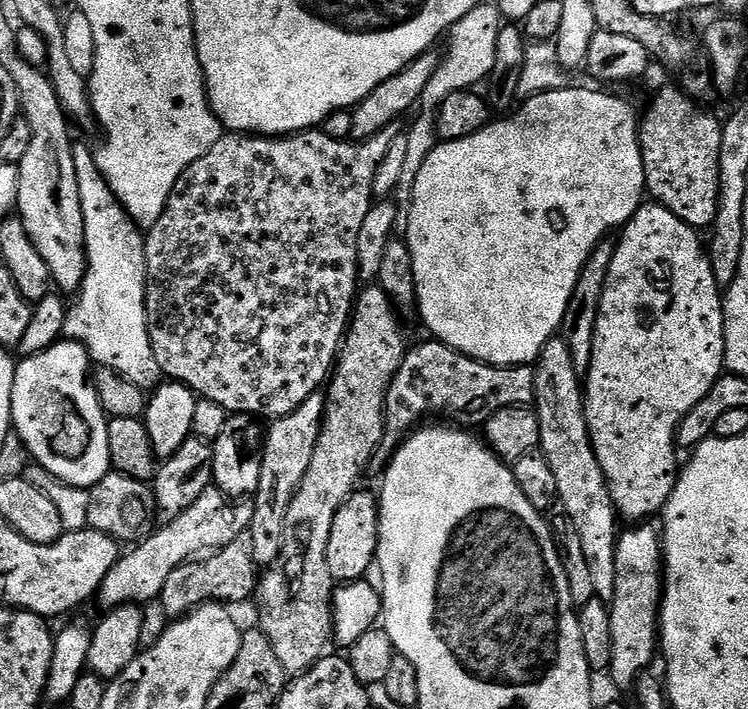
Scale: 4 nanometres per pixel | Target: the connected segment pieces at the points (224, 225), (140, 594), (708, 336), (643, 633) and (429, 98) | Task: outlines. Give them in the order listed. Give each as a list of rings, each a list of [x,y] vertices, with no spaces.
[[[399,123],[391,124],[378,130],[378,134],[358,141],[351,138],[335,140],[323,130],[293,132],[290,136],[275,138],[259,134],[221,134],[218,142],[214,142],[214,146],[210,146],[198,162],[186,166],[178,182],[174,182],[174,190],[170,190],[162,218],[147,229],[144,237],[147,276],[145,308],[148,311],[150,342],[154,358],[169,381],[185,384],[197,397],[218,402],[218,406],[230,414],[244,413],[251,418],[279,418],[290,414],[298,410],[306,398],[325,387],[338,359],[358,295],[358,234],[374,203],[372,183],[378,166],[389,151],[390,142],[402,135],[400,127]]]
[[[215,486],[209,487],[184,514],[174,519],[174,522],[170,522],[169,525],[164,527],[157,527],[151,535],[141,539],[133,547],[137,547],[133,552],[125,551],[121,555],[120,560],[110,570],[110,574],[106,574],[104,584],[98,593],[98,600],[101,600],[105,604],[103,607],[108,610],[118,608],[122,604],[144,606],[147,605],[147,600],[155,601],[162,594],[162,586],[166,586],[166,578],[170,578],[170,574],[174,574],[174,570],[178,570],[178,566],[189,563],[189,561],[199,557],[201,554],[211,554],[217,548],[230,546],[230,542],[234,542],[234,538],[238,538],[238,534],[251,529],[253,518],[254,503],[233,502],[219,488]]]
[[[645,202],[641,204],[638,211],[628,220],[624,225],[622,231],[619,233],[616,240],[616,249],[614,250],[614,262],[610,262],[610,274],[606,278],[606,290],[602,290],[602,302],[600,303],[600,309],[598,310],[598,322],[596,323],[596,329],[594,330],[594,354],[592,355],[592,361],[588,367],[586,373],[586,383],[583,385],[582,391],[584,393],[584,413],[586,414],[586,422],[588,423],[588,429],[590,430],[590,438],[592,439],[592,445],[594,446],[594,454],[598,458],[598,462],[602,466],[602,474],[606,478],[608,483],[608,489],[612,495],[612,504],[616,507],[617,513],[621,517],[624,516],[628,522],[644,522],[655,514],[663,513],[664,508],[668,504],[670,494],[674,490],[676,485],[676,477],[678,475],[678,463],[676,464],[676,452],[678,453],[678,445],[676,443],[676,430],[680,427],[682,418],[686,418],[686,414],[690,414],[690,410],[694,406],[698,406],[698,402],[702,402],[702,398],[706,398],[708,391],[716,385],[717,380],[720,379],[722,373],[725,371],[724,366],[724,301],[722,299],[722,289],[717,284],[714,278],[714,270],[710,270],[710,262],[708,261],[708,254],[705,245],[700,244],[697,229],[692,228],[686,222],[682,222],[682,218],[678,218],[674,214],[670,214],[670,210],[666,210],[662,205],[655,202]]]
[[[644,522],[632,526],[629,532],[621,531],[616,542],[616,577],[614,594],[610,601],[610,635],[614,637],[614,658],[610,677],[620,688],[631,689],[643,672],[649,671],[652,655],[658,652],[658,625],[660,623],[660,605],[662,603],[662,536]]]
[[[482,2],[477,8],[470,10],[466,18],[462,18],[453,26],[447,37],[448,49],[443,49],[438,70],[434,70],[434,78],[426,82],[423,103],[429,104],[429,109],[439,108],[440,101],[445,100],[450,94],[467,92],[487,81],[494,66],[495,40],[498,31],[496,20],[498,21],[497,5],[492,2],[490,4]]]

